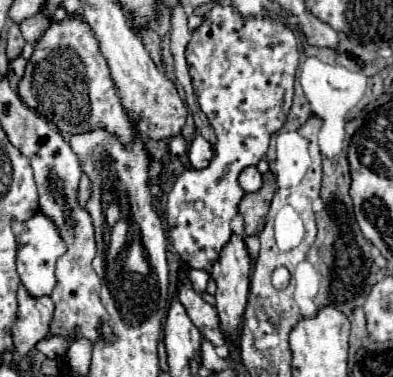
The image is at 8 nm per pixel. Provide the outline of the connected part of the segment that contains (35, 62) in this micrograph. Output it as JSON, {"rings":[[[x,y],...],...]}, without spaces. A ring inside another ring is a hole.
{"rings":[[[64,18],[62,24],[52,22],[48,26],[18,84],[18,94],[30,108],[66,134],[86,132],[102,124],[102,128],[114,128],[118,136],[126,136],[126,114],[98,40],[94,40],[94,32],[90,32],[86,22]]]}

